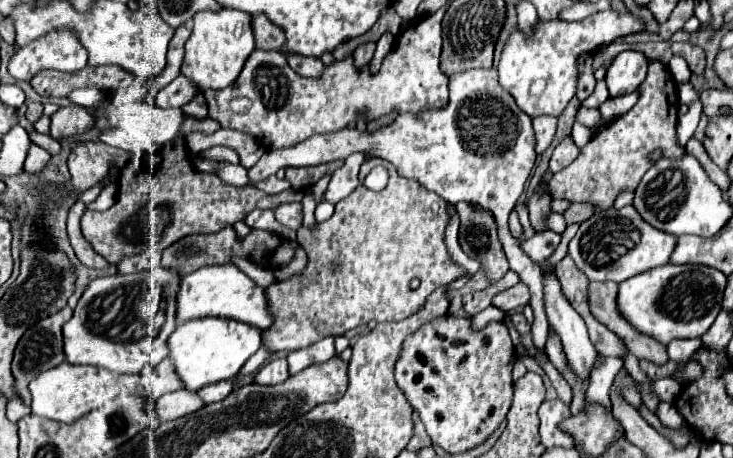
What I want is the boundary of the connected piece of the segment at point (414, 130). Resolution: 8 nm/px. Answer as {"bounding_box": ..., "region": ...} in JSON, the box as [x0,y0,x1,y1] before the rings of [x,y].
{"bounding_box":[249,68,549,350],"region":[[[475,68],[475,70],[467,70],[467,72],[459,72],[449,76],[449,102],[445,108],[439,110],[423,110],[419,114],[399,114],[389,126],[379,128],[375,132],[359,132],[359,130],[337,130],[337,132],[329,132],[325,136],[311,136],[309,140],[303,140],[301,144],[295,144],[291,148],[273,148],[267,150],[261,160],[249,170],[249,178],[253,182],[265,180],[267,176],[275,174],[279,168],[287,168],[287,166],[317,166],[317,164],[325,164],[325,162],[333,162],[333,160],[345,160],[349,154],[353,152],[361,152],[365,156],[371,158],[381,158],[381,160],[389,160],[397,172],[403,178],[411,178],[421,182],[427,190],[437,192],[443,200],[447,200],[449,204],[457,204],[461,200],[465,202],[477,202],[481,204],[485,210],[491,210],[495,216],[495,222],[499,226],[499,240],[503,244],[503,250],[507,254],[509,266],[513,272],[519,274],[521,282],[529,286],[531,290],[531,308],[533,308],[533,324],[531,324],[531,332],[533,332],[533,342],[539,350],[543,350],[545,340],[547,340],[547,330],[549,330],[549,322],[545,316],[545,308],[543,308],[543,280],[541,280],[541,270],[533,264],[533,260],[529,260],[529,256],[519,248],[517,240],[509,234],[509,214],[517,202],[517,198],[523,194],[525,182],[535,166],[535,134],[533,134],[533,124],[525,124],[525,112],[521,112],[521,108],[517,108],[513,96],[501,88],[499,80],[497,80],[497,70],[495,68]]]}

